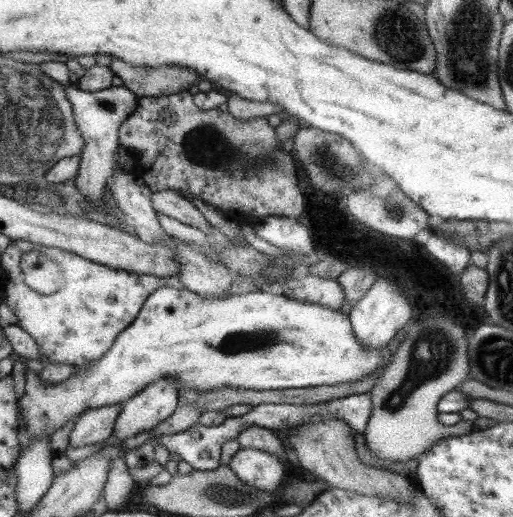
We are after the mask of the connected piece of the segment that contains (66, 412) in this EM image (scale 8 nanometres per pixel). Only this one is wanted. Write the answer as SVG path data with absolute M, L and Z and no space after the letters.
M162 286L149 295L149 298L145 300L137 318L129 324L129 328L125 328L119 336L115 339L113 346L109 348L107 352L96 362L91 362L83 372L79 374L71 374L69 378L60 383L47 384L43 381L39 374L33 374L33 370L30 369L27 372L25 393L18 400L17 408L19 408L19 424L26 426L26 430L29 431L29 436L35 435L52 435L56 430L59 430L69 420L75 421L77 416L81 413L97 408L106 407L113 404L122 404L127 402L133 396L137 395L139 391L145 389L149 384L165 378L177 379L177 390L197 389L199 391L207 392L211 389L220 389L221 387L239 387L240 389L247 390L281 390L284 388L307 388L313 386L321 386L327 384L327 386L335 386L335 384L343 384L343 382L355 382L355 380L361 380L369 374L373 374L375 370L383 368L389 363L391 358L391 351L388 347L381 349L367 349L357 337L353 334L351 328L351 321L349 315L342 312L341 309L331 309L320 304L307 303L298 301L297 299L290 299L283 294L273 295L269 292L259 289L256 292L249 292L239 295L231 295L217 298L203 298L195 292L187 290L187 288L181 288L181 290L171 287Z

